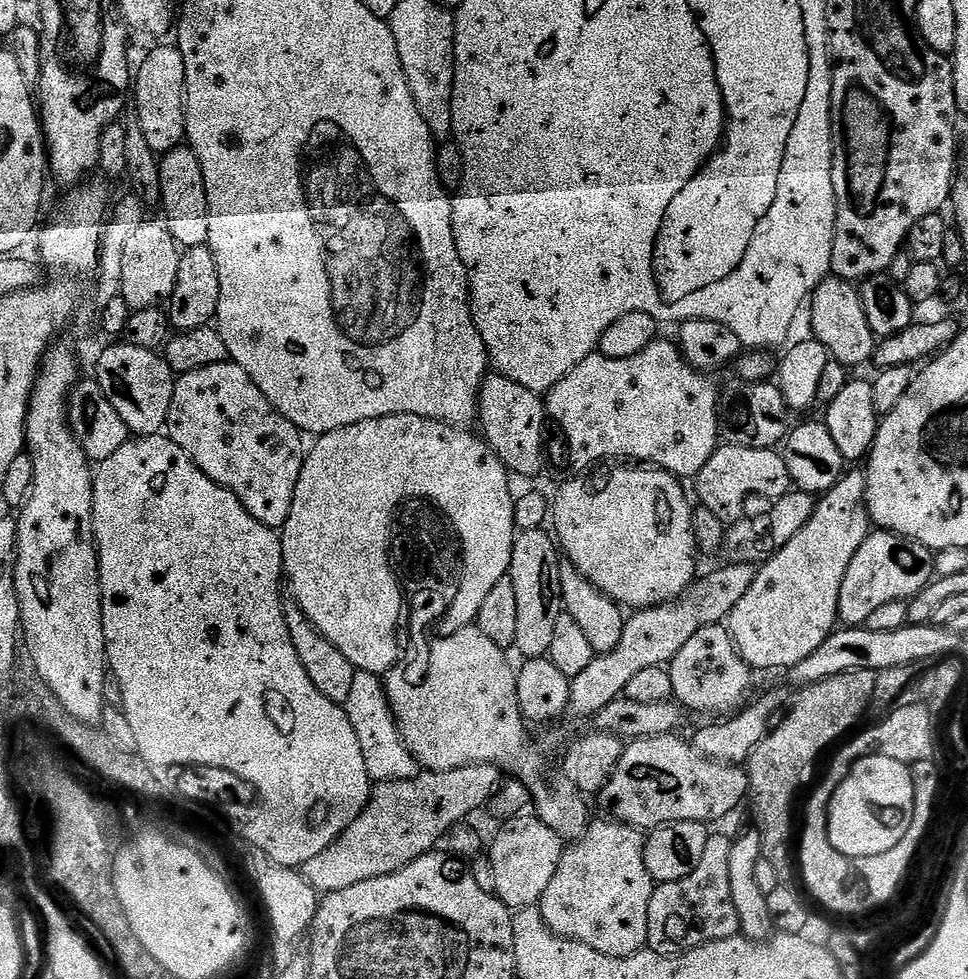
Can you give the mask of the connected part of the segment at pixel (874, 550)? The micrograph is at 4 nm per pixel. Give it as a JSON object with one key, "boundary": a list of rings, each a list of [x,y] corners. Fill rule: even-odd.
{"boundary":[[[873,531],[858,546],[858,554],[842,578],[842,590],[838,594],[838,620],[844,626],[867,625],[874,610],[895,600],[909,601],[919,594],[934,576],[934,553],[917,540],[896,536],[893,532]]]}

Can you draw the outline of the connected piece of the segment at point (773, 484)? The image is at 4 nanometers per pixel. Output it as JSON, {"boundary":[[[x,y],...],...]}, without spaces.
{"boundary":[[[725,443],[717,447],[716,453],[706,466],[694,477],[699,503],[710,510],[719,520],[735,522],[741,519],[744,503],[751,496],[765,496],[768,502],[775,502],[793,487],[790,470],[783,455],[770,448],[743,448]]]}

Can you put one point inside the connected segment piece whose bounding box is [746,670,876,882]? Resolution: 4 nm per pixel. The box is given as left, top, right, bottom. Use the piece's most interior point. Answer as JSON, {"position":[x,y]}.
{"position":[783,763]}

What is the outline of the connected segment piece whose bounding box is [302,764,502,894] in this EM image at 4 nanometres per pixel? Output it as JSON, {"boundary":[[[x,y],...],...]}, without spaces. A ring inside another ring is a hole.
{"boundary":[[[475,764],[462,766],[449,772],[421,771],[412,780],[381,780],[373,787],[372,799],[362,810],[362,814],[343,832],[336,841],[322,854],[310,858],[302,869],[306,882],[310,882],[317,894],[327,894],[338,890],[347,890],[350,886],[358,886],[358,882],[366,882],[370,878],[382,878],[386,874],[394,874],[402,870],[410,862],[422,858],[433,851],[436,844],[447,837],[451,828],[465,823],[476,811],[487,809],[490,798],[500,789],[502,773],[494,764]]]}

